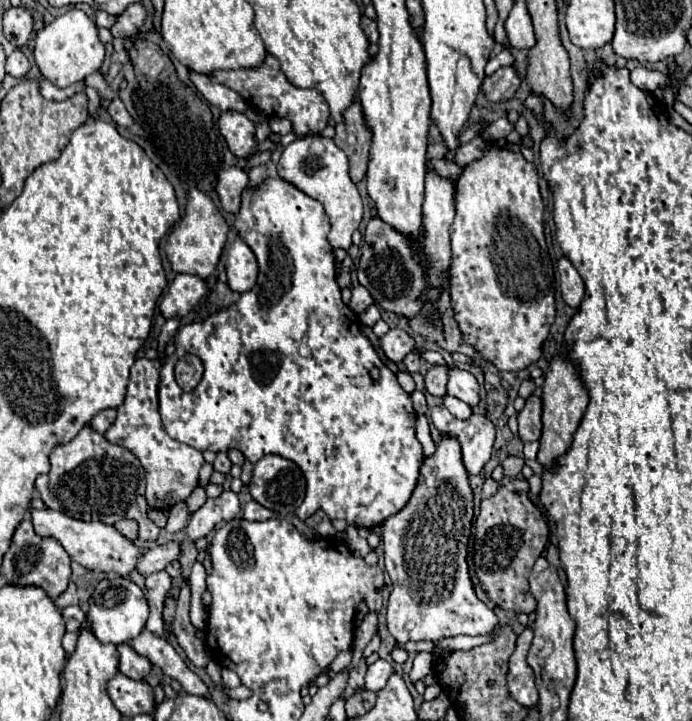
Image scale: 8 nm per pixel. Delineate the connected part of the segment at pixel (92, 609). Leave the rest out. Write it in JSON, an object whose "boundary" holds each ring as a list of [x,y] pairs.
{"boundary":[[[123,577],[103,579],[93,591],[91,601],[89,601],[89,611],[87,611],[87,621],[93,635],[101,643],[113,643],[113,645],[127,643],[129,639],[137,637],[141,629],[145,627],[147,617],[149,617],[149,605],[141,587],[137,587],[135,583]]]}

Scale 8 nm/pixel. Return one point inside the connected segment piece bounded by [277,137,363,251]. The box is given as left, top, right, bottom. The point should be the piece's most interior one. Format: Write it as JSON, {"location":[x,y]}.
{"location":[317,166]}

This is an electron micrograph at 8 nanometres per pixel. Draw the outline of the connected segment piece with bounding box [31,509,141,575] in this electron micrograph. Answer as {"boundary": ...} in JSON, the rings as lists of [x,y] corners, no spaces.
{"boundary":[[[31,509],[31,523],[33,523],[37,535],[57,539],[73,561],[77,561],[79,565],[83,565],[85,569],[91,569],[91,571],[125,575],[129,571],[135,571],[135,565],[141,557],[141,549],[135,543],[127,541],[123,535],[119,535],[119,531],[115,531],[115,527],[111,527],[111,525],[85,523],[79,519],[71,519],[53,509]]]}

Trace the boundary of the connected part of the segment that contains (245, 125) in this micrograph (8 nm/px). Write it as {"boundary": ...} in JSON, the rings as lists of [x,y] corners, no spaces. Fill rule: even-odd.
{"boundary":[[[227,109],[221,113],[219,131],[225,137],[229,149],[237,157],[247,157],[255,147],[255,125],[247,119],[245,113]]]}

